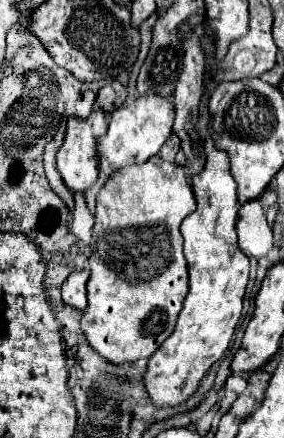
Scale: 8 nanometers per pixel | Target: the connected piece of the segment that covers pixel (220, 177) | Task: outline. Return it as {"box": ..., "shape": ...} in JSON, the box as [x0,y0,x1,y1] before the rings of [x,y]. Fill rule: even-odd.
{"box":[145,89,249,407],"shape":[[[205,89],[205,97],[201,99],[197,123],[189,127],[193,149],[205,157],[203,169],[191,177],[197,211],[191,213],[181,225],[181,235],[185,239],[185,257],[189,265],[189,293],[179,313],[175,331],[153,353],[145,373],[147,391],[157,407],[179,405],[191,397],[201,379],[207,375],[209,367],[227,351],[241,317],[243,295],[249,283],[249,259],[237,245],[237,219],[241,207],[237,199],[237,185],[229,173],[227,151],[217,149],[209,135],[211,115],[207,101],[209,89]]]}

